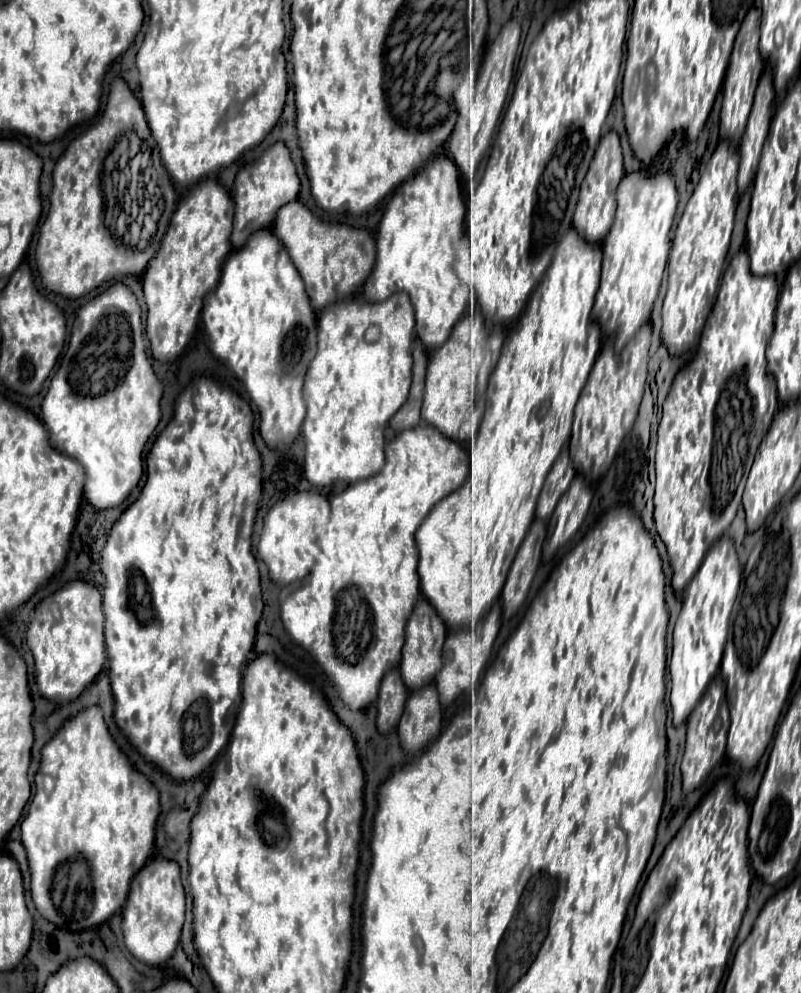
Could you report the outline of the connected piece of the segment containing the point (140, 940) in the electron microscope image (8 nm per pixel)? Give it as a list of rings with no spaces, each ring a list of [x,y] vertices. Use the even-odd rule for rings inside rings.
[[[151,859],[131,881],[129,897],[123,907],[123,935],[127,949],[149,965],[165,963],[179,941],[185,919],[185,891],[181,885],[181,867],[171,859]]]

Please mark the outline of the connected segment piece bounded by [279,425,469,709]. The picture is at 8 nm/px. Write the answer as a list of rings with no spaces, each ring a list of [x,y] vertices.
[[[431,425],[405,429],[385,445],[385,465],[377,475],[351,483],[331,499],[329,527],[313,569],[307,573],[305,581],[281,589],[279,601],[285,629],[293,641],[315,655],[323,671],[331,677],[343,703],[351,709],[365,709],[371,705],[377,699],[383,675],[393,665],[399,665],[405,643],[405,623],[421,597],[415,531],[441,499],[463,485],[467,473],[469,455],[461,443],[441,437]]]

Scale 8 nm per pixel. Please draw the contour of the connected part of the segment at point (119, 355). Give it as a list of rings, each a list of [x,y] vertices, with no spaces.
[[[113,283],[77,311],[67,351],[59,361],[41,405],[41,417],[49,429],[49,443],[53,449],[83,465],[85,499],[95,507],[105,509],[119,505],[139,483],[143,473],[141,451],[161,419],[161,395],[163,381],[155,375],[145,355],[141,307],[127,285]]]

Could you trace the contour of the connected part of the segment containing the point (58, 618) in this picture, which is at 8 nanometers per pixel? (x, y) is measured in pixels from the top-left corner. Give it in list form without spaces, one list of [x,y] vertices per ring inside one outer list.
[[[81,579],[65,583],[63,589],[57,589],[35,605],[27,627],[27,647],[35,659],[37,687],[43,697],[65,703],[81,695],[83,689],[93,683],[105,663],[103,623],[101,591]]]

